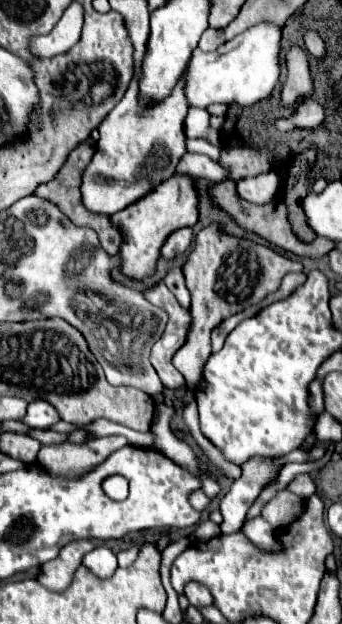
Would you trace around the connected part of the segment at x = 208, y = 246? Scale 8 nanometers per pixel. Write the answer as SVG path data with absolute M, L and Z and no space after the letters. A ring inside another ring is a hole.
M217 222L205 226L197 236L193 250L183 264L187 288L191 292L191 314L195 318L187 335L187 342L175 353L173 365L185 378L186 386L194 389L199 384L203 368L212 353L211 332L225 318L245 310L251 304L261 302L267 294L279 288L279 282L289 272L301 272L303 266L297 260L285 258L269 246L229 236Z

